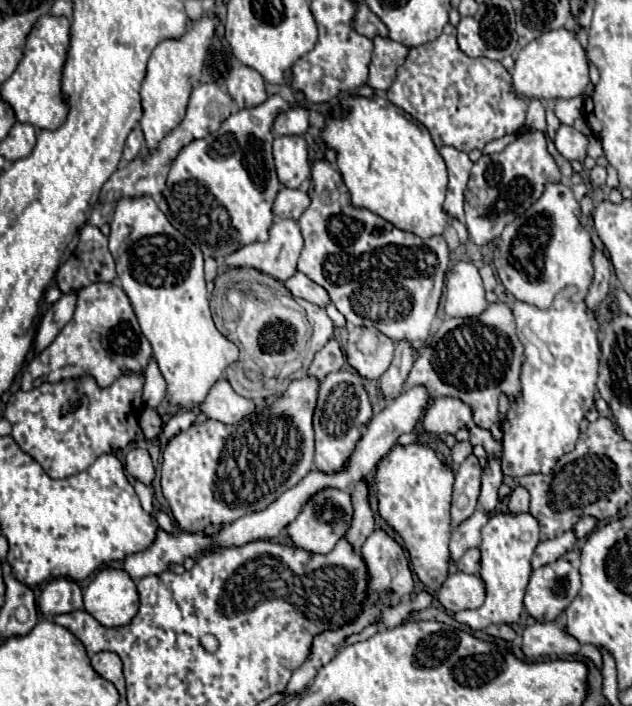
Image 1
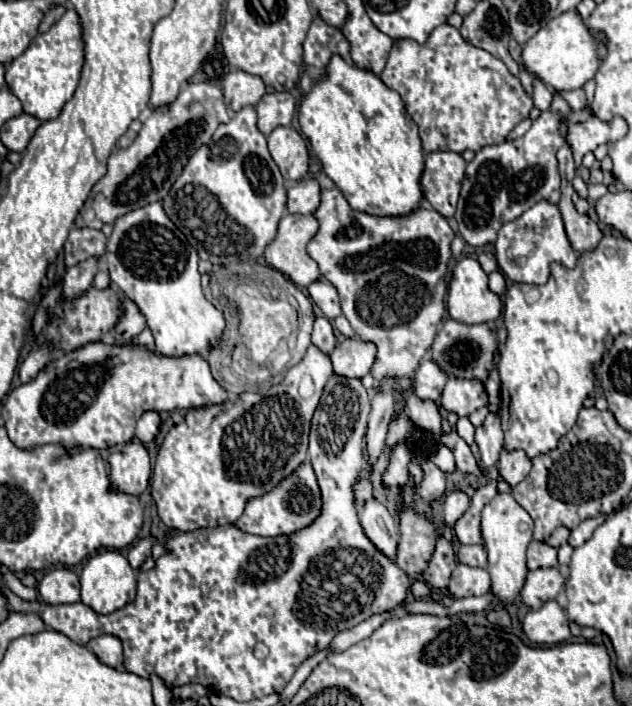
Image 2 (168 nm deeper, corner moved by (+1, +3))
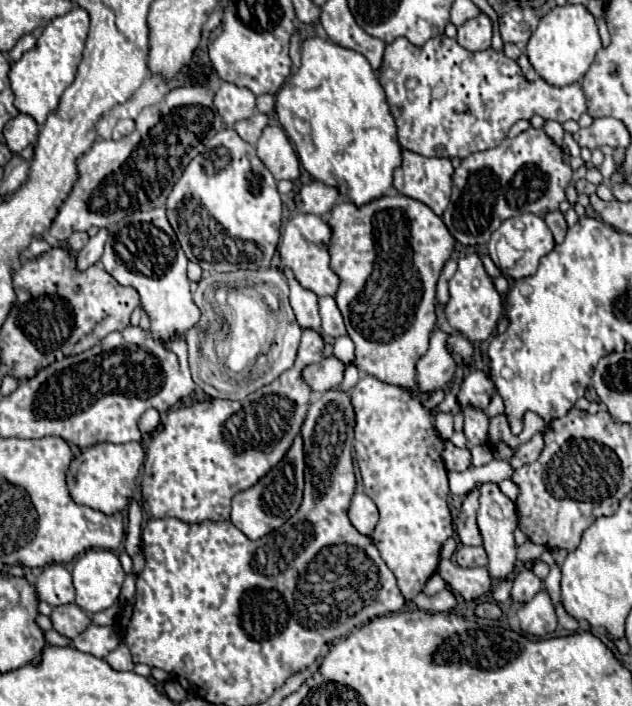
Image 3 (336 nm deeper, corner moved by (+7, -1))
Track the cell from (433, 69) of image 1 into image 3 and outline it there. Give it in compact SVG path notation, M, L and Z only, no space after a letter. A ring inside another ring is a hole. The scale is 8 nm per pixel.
M445 34L433 36L421 48L411 46L407 38L393 40L385 46L383 64L375 74L385 90L387 104L399 130L401 146L421 156L467 158L475 152L499 146L507 136L509 128L521 118L531 118L533 114L539 114L543 118L551 118L563 124L565 120L579 120L579 116L587 112L585 96L579 82L563 88L549 86L541 78L537 78L535 82L527 82L521 74L519 64L507 58L503 52L495 52L493 48L483 52L469 52L459 46L455 38L449 38Z

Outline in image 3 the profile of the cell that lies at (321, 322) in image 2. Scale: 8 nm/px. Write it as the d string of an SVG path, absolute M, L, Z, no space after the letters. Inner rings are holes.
M283 268L283 272L285 272L289 286L291 286L291 306L297 316L299 326L321 332L321 318L317 312L317 296L311 290L301 288L299 282L293 278L293 274L287 268Z

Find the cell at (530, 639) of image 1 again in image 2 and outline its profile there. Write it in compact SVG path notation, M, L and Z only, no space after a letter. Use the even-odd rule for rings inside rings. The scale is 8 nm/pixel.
M547 600L539 610L527 612L523 618L523 632L539 646L553 646L571 638L567 614L555 600Z

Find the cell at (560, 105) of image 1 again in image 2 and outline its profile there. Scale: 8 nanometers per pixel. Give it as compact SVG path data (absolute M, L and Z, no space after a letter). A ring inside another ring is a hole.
M555 94L551 110L541 112L541 116L533 122L525 136L517 140L507 140L497 146L485 146L467 164L455 212L457 230L467 244L485 246L489 242L495 242L501 224L519 218L529 208L529 186L531 206L541 200L547 200L551 204L559 202L561 178L555 154L563 146L563 138L559 134L559 118L563 112L571 110L567 110L567 102L563 102L563 98Z

